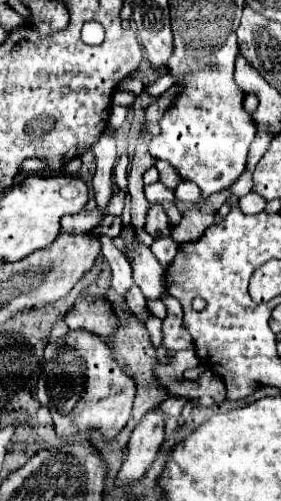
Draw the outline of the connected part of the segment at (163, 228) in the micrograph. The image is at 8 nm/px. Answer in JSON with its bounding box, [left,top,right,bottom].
[145,204,171,236]

